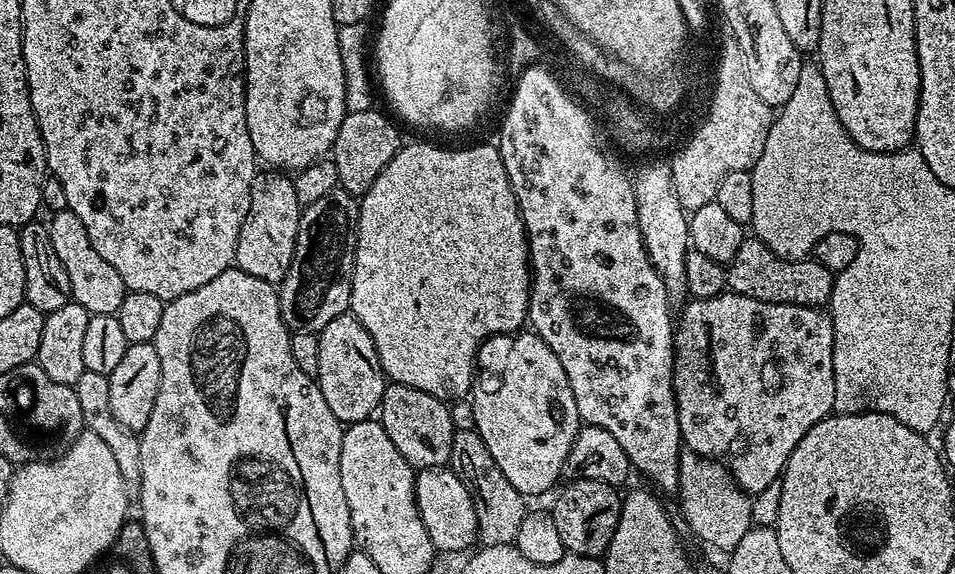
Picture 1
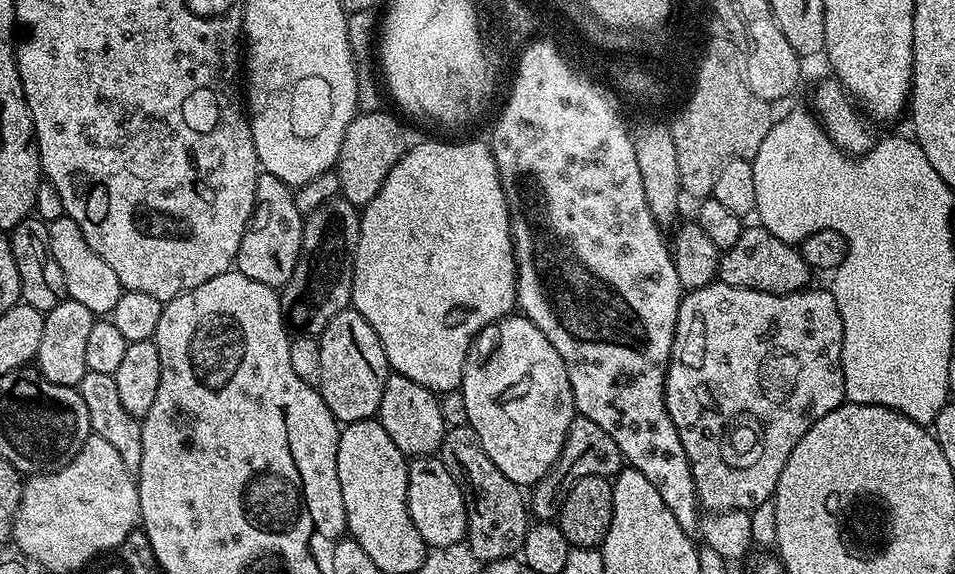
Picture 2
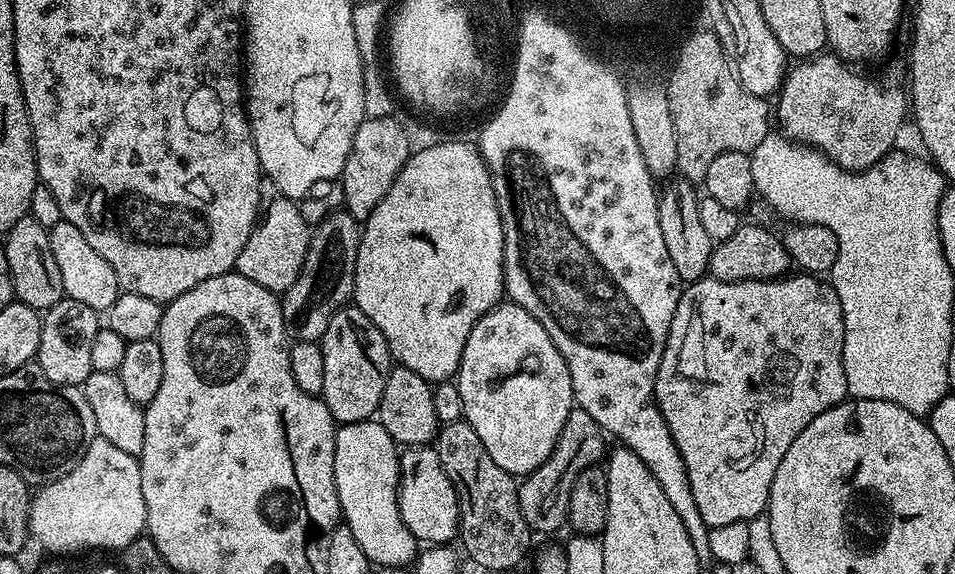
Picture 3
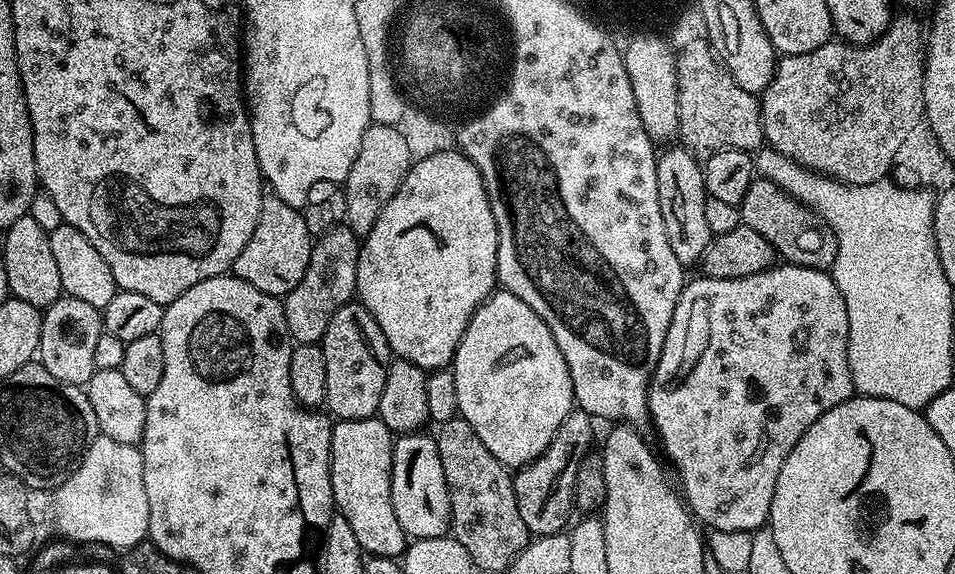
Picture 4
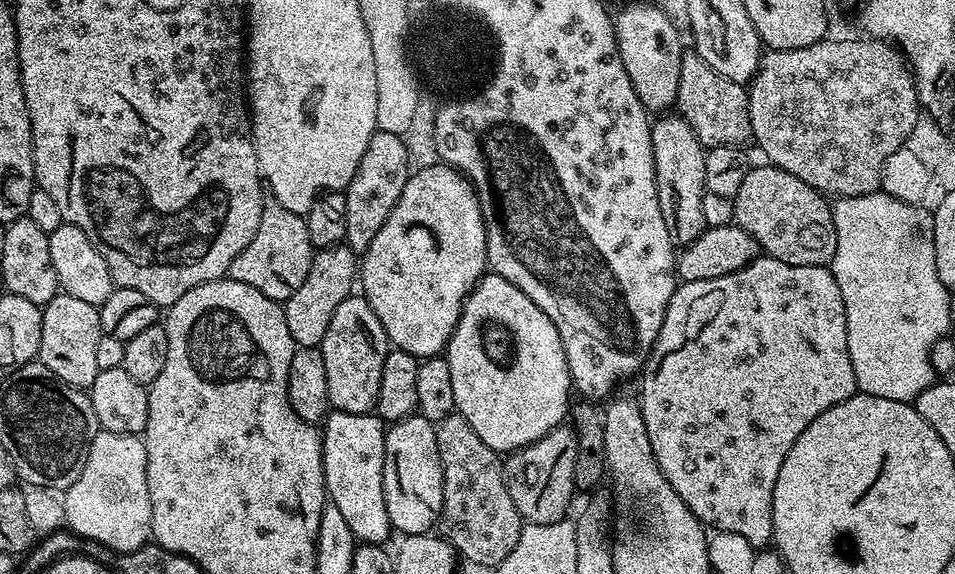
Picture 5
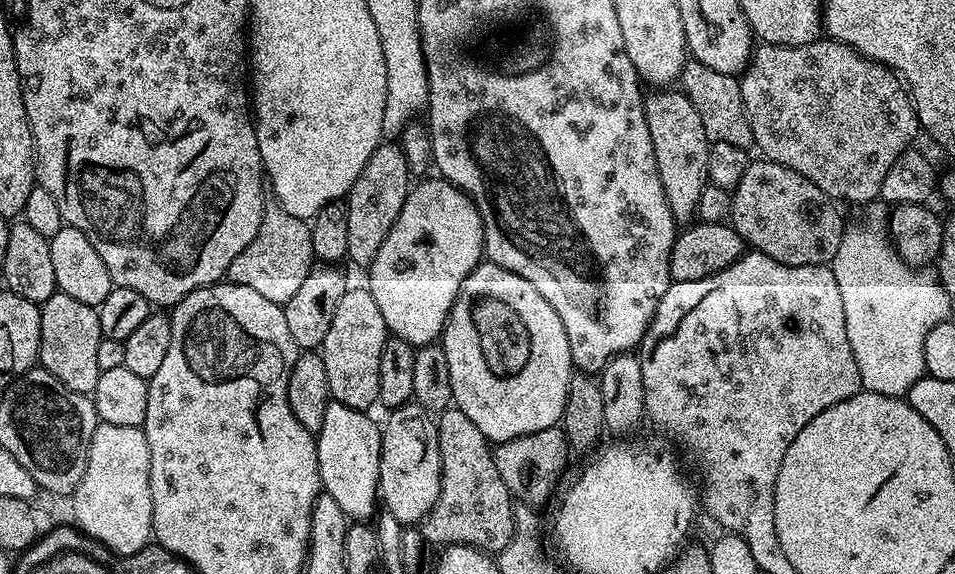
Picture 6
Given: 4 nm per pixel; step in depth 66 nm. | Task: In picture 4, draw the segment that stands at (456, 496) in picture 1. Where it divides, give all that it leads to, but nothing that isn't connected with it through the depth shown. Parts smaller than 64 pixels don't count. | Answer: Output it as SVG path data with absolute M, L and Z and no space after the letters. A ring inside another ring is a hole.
M427 431L406 432L395 437L392 445L392 501L398 526L412 540L438 538L452 526L452 507L442 474L442 458L438 458L435 435Z

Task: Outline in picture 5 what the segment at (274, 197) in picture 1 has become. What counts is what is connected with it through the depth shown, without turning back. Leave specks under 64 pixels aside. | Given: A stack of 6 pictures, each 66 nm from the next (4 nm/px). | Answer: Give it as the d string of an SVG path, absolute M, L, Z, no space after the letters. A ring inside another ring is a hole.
M269 199L262 210L262 218L258 218L258 230L254 230L254 238L230 262L227 279L246 282L246 286L254 286L266 298L277 302L288 300L306 282L306 274L310 274L310 262L314 249L310 242L310 230L306 230L304 217L294 214L294 210L286 210L277 200Z

